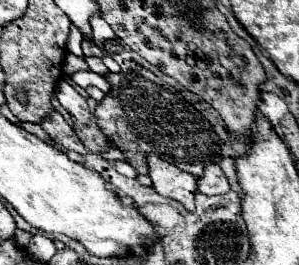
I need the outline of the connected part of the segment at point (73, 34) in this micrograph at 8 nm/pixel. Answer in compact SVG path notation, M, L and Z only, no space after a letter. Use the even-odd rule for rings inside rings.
M71 23L70 34L66 46L67 51L73 53L76 56L83 57L84 55L81 47L82 40L83 40L82 34L78 30L78 28Z

